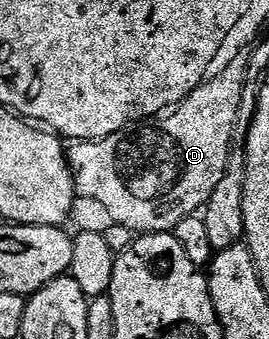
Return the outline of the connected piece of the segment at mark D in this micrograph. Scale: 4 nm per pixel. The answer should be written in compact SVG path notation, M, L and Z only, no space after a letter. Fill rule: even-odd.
M236 61L229 63L229 67L225 67L225 71L221 71L221 75L212 77L210 81L206 81L201 87L197 87L197 91L190 93L182 103L176 105L166 115L160 116L158 119L148 119L142 123L136 123L100 141L81 141L72 144L67 149L67 161L71 164L72 175L75 176L76 194L82 200L84 197L87 201L96 201L111 216L110 220L114 224L120 225L121 227L129 227L137 235L145 233L169 233L174 231L177 223L181 223L181 219L196 216L206 206L209 195L213 195L217 183L221 183L221 175L225 175L227 164L231 158L231 142L235 140L235 125L239 122L237 119L237 111L241 107L243 91L247 84L246 68Z

